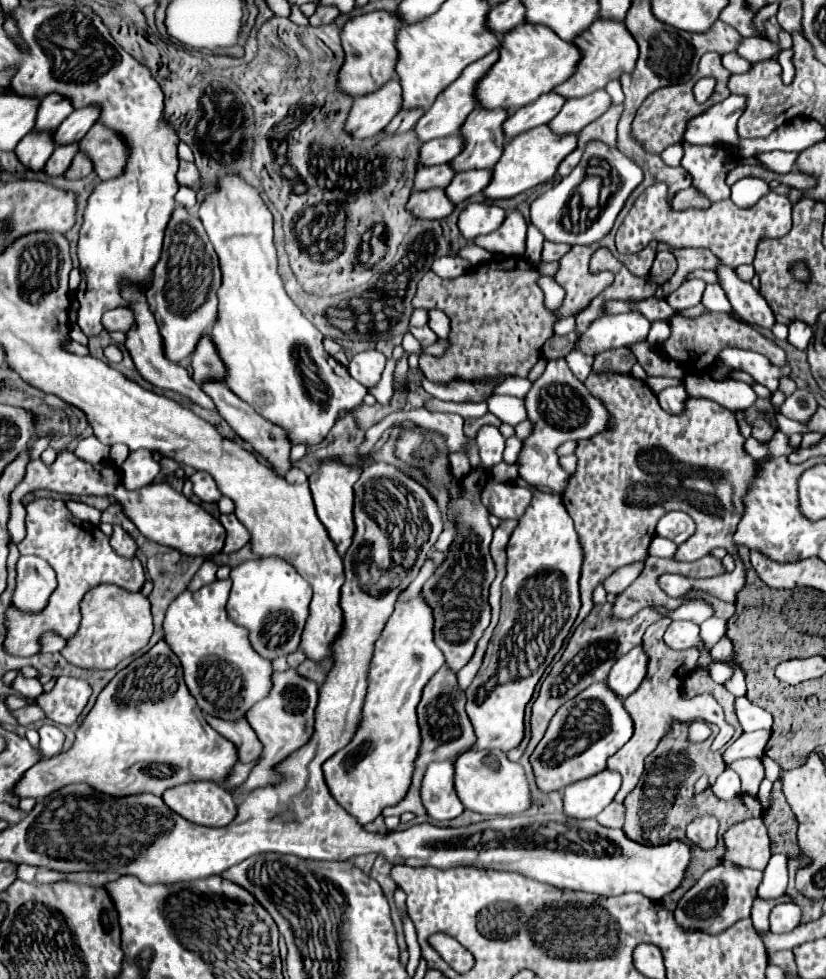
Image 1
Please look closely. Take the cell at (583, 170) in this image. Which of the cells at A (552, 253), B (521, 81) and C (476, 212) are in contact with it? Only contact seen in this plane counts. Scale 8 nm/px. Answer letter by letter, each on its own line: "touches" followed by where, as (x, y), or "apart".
A: touches (558, 242)
B: apart
C: apart

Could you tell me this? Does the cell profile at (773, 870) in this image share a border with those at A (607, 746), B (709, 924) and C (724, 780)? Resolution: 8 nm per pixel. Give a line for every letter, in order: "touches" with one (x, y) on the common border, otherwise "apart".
A: apart
B: touches (759, 884)
C: apart

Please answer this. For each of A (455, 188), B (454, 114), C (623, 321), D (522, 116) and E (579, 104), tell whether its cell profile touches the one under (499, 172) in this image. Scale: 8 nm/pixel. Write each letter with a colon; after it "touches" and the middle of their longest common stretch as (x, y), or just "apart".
A: touches (489, 180)
B: apart
C: apart
D: touches (525, 131)
E: touches (558, 133)

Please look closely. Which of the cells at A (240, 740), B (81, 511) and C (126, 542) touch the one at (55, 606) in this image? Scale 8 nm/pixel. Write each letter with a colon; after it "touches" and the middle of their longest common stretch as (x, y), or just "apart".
A: apart
B: touches (74, 515)
C: touches (117, 551)

